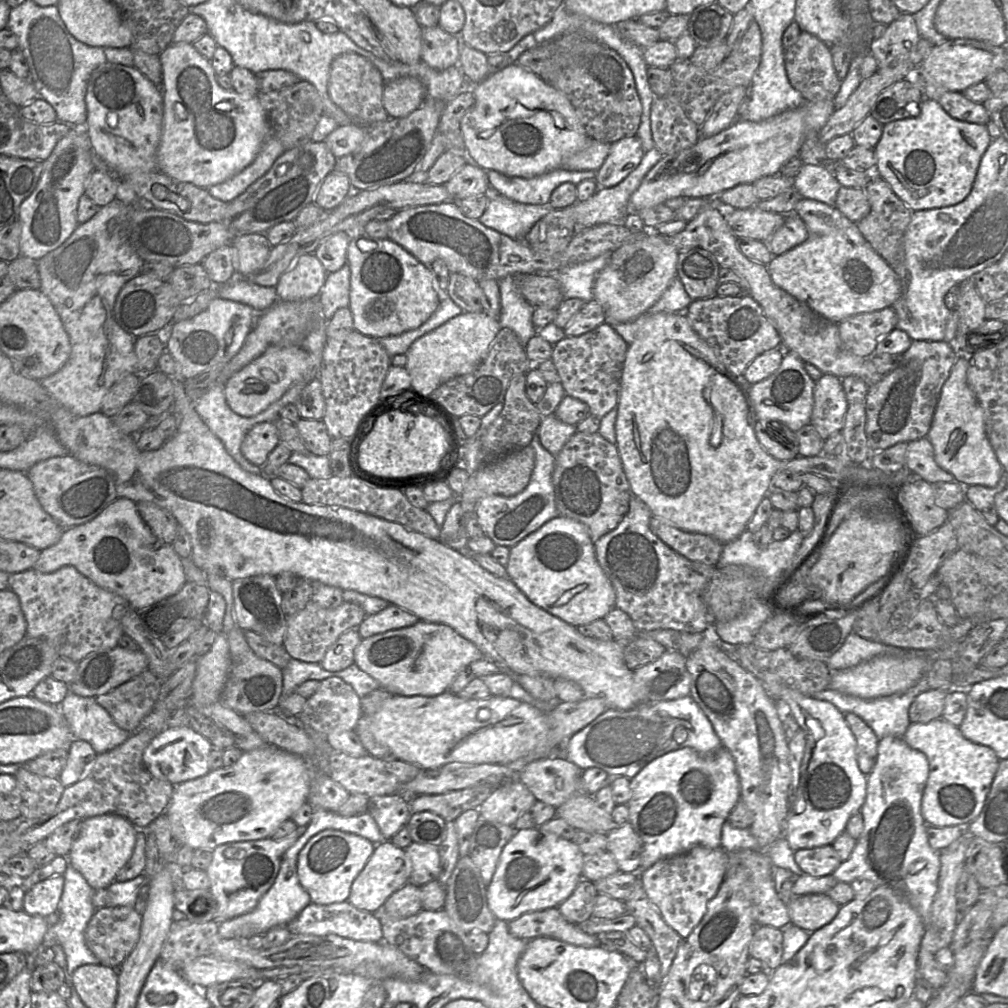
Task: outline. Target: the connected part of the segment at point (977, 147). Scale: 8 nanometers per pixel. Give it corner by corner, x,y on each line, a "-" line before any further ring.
924,98
917,116
884,125
882,136
874,147
876,175
886,180
896,195
913,211
955,205
969,195
981,158
992,140
985,124
954,118
939,102

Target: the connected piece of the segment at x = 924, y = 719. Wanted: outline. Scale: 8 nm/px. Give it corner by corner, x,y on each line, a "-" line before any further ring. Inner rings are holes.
929,689
918,694
910,704
908,715
911,723
928,723
942,717
949,690

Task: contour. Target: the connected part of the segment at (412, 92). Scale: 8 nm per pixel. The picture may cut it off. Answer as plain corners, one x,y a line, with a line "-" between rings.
400,77
386,82
383,105
390,118
406,117
426,100
424,84
414,77

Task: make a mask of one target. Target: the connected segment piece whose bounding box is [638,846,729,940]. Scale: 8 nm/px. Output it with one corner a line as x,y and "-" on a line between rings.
696,846
687,853
664,858
648,869
639,871
638,877
648,898
667,925
683,940
699,924
707,911
708,903
725,879
728,855
722,847

